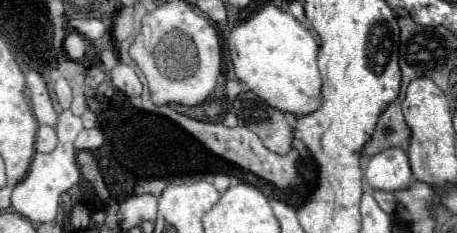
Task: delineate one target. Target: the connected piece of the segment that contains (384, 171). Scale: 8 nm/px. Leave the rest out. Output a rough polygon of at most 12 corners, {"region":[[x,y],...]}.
{"region":[[388,148],[370,158],[366,180],[384,192],[408,188],[406,152]]}

